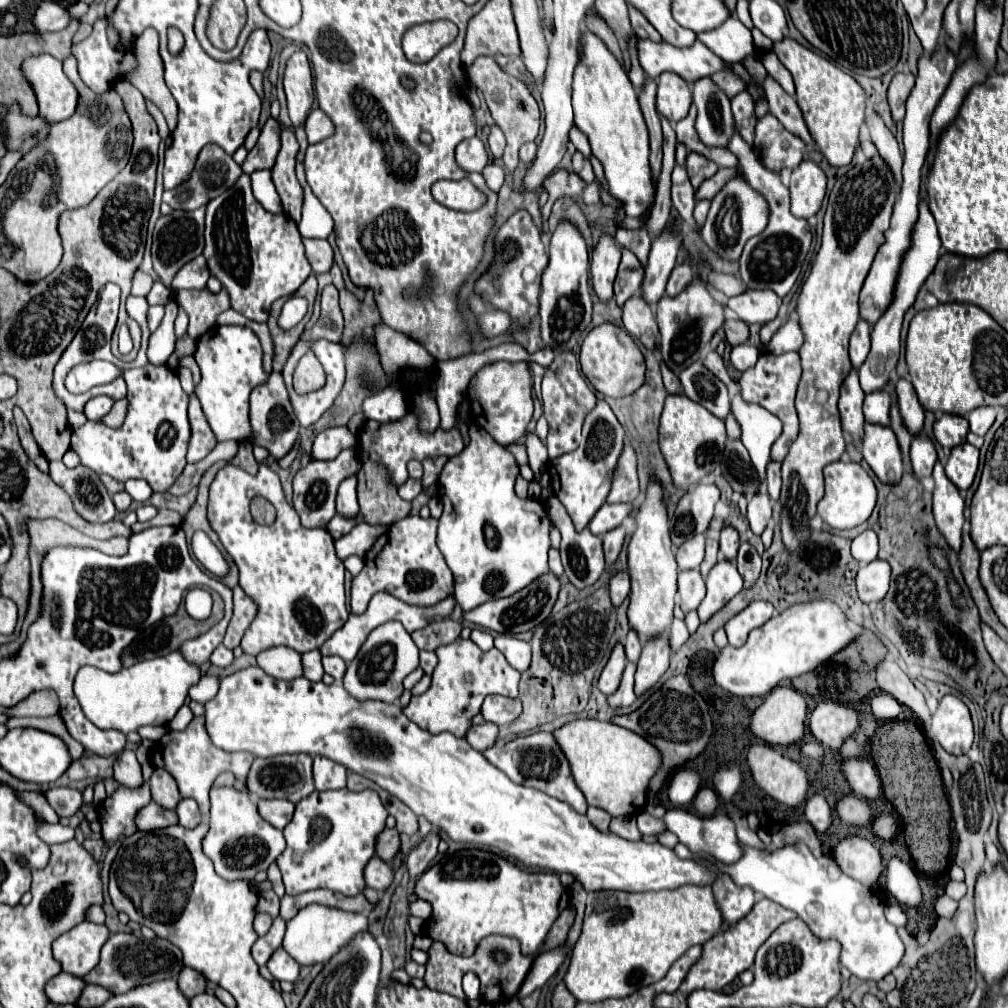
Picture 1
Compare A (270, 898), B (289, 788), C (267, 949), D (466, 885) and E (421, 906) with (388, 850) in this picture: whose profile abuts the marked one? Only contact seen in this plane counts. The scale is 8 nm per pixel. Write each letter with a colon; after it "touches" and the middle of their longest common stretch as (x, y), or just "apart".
A: apart
B: apart
C: apart
D: apart
E: apart

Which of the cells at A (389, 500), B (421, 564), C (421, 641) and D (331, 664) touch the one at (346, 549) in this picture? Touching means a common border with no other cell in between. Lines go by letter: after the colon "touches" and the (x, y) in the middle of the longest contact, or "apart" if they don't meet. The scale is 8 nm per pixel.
A: touches (375, 524)
B: touches (376, 540)
C: apart
D: apart

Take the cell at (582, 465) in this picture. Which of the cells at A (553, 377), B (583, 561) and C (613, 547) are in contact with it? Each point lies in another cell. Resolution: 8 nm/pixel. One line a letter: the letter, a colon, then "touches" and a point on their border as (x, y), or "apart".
A: touches (581, 433)
B: touches (569, 515)
C: apart

